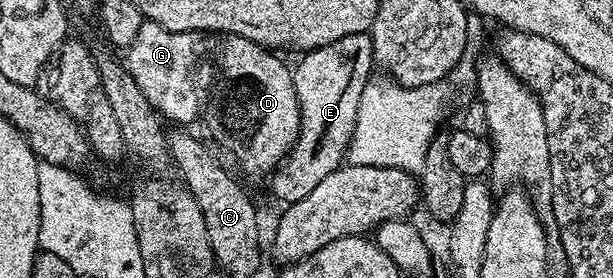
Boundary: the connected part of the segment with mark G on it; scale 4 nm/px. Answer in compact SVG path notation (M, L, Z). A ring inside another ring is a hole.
M145 20L138 28L138 36L134 36L134 44L126 47L126 65L130 76L134 76L134 84L142 88L142 96L150 100L161 119L181 122L184 128L191 127L188 125L200 114L200 98L192 87L192 69L204 50L204 41L203 34L170 32L162 24Z

